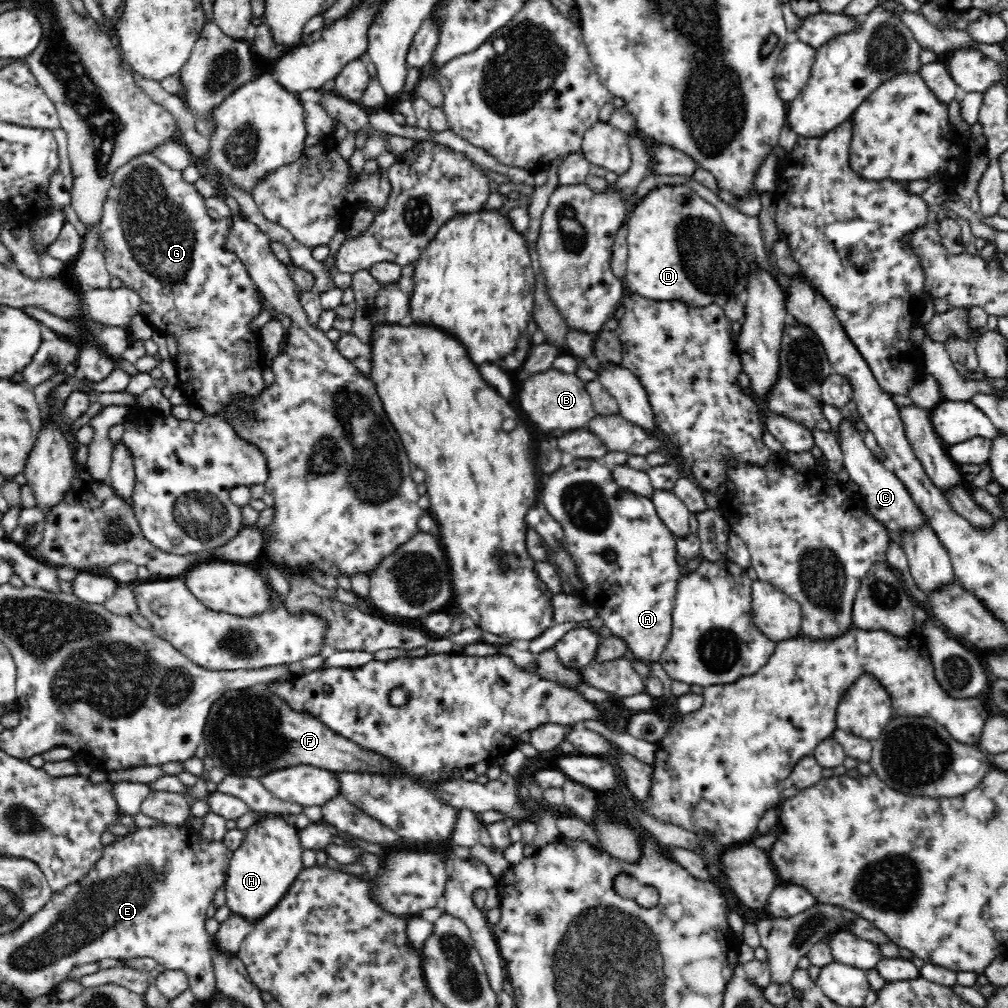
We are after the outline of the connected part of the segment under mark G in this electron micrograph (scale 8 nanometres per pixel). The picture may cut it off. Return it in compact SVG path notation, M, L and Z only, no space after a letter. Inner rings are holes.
M153 153L137 155L124 164L124 166L120 167L112 176L112 187L106 195L101 225L99 226L101 228L101 236L103 236L104 241L108 244L108 252L103 254L108 272L112 277L122 280L124 287L135 290L141 296L144 302L141 306L142 314L154 325L154 330L163 332L166 335L174 335L178 338L179 352L178 356L173 359L178 372L178 389L184 393L190 404L196 405L208 415L218 415L224 411L234 411L240 413L240 416L238 416L240 421L249 421L250 415L252 415L252 419L256 419L253 418L255 414L249 412L247 406L243 406L243 400L254 400L267 388L263 379L265 366L262 360L264 358L264 350L262 350L260 334L258 331L250 328L250 320L258 316L260 305L258 305L258 295L256 295L256 289L254 289L255 283L251 279L248 269L237 258L234 252L227 250L227 236L232 226L232 219L230 217L213 219L207 211L204 197L199 194L194 183L190 184L190 182L186 182L180 171L166 166L164 161L158 160Z

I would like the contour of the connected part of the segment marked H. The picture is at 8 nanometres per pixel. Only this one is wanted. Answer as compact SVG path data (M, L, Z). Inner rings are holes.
M272 812L257 813L256 822L244 830L244 840L233 850L228 862L225 904L231 912L241 914L252 923L270 912L304 869L303 849L293 819L288 821L284 815Z

